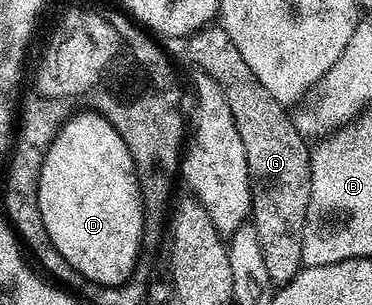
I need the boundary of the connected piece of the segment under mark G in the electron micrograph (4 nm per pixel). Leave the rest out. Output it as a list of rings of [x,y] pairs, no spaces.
[[[207,26],[193,32],[185,41],[186,52],[195,65],[195,69],[207,72],[224,90],[224,98],[228,102],[228,110],[232,110],[232,118],[236,122],[236,130],[240,130],[240,142],[244,142],[244,154],[248,158],[248,178],[250,179],[250,220],[256,230],[256,238],[260,238],[260,254],[264,254],[264,266],[268,269],[268,278],[272,278],[275,286],[281,286],[303,268],[302,239],[306,229],[306,216],[310,213],[310,195],[312,194],[312,174],[310,173],[311,145],[306,145],[300,129],[294,125],[289,116],[287,105],[282,104],[248,70],[248,62],[240,58],[240,50],[236,50],[236,42],[228,38],[228,34],[220,26]]]

